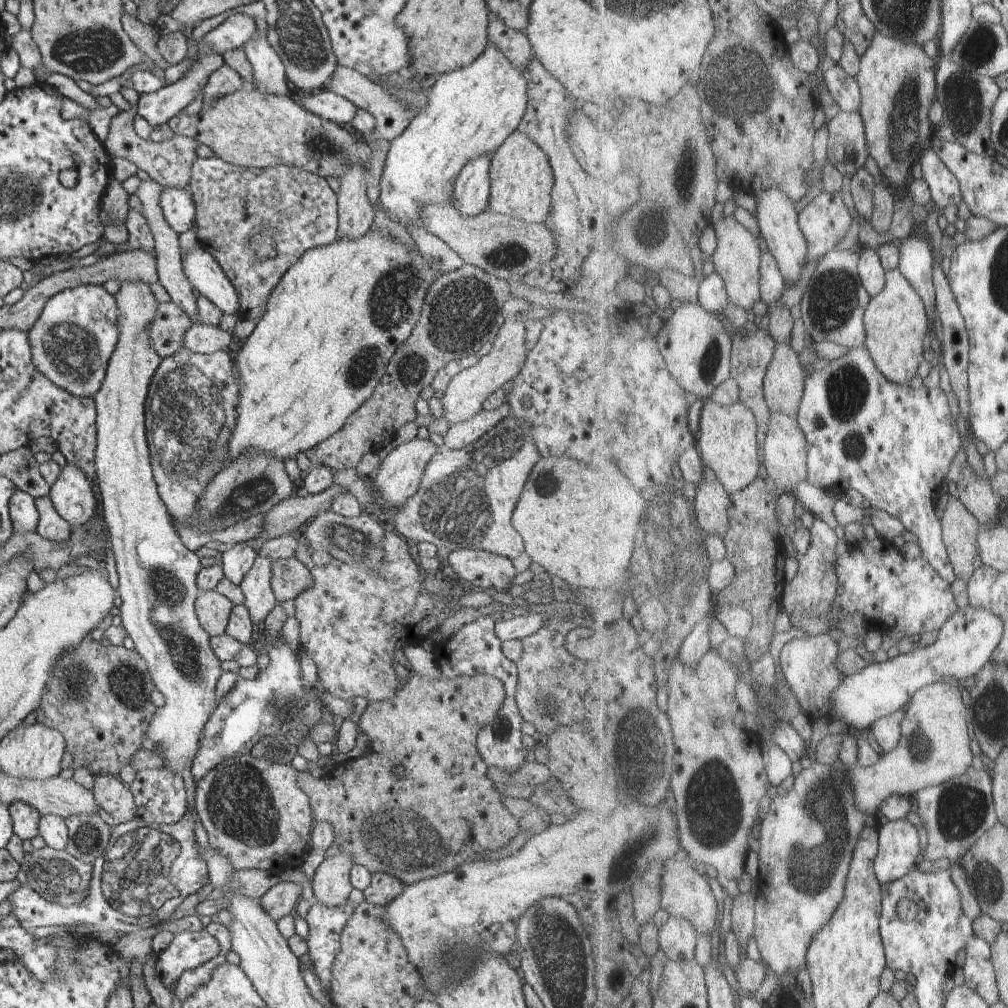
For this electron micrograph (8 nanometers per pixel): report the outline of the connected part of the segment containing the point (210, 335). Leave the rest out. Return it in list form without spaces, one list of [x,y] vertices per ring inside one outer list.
[[[194,322],[184,336],[184,347],[194,353],[211,354],[228,349],[233,336],[220,327]]]

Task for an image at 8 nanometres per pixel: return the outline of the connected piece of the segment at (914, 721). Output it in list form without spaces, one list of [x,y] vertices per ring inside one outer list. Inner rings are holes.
[[[949,679],[926,686],[910,703],[903,724],[904,738],[896,751],[883,754],[881,762],[868,767],[860,763],[850,766],[841,758],[835,762],[840,770],[848,770],[854,790],[857,790],[858,806],[862,810],[877,814],[885,802],[896,794],[915,796],[927,787],[942,785],[963,776],[974,766],[974,731],[962,698],[962,688]]]

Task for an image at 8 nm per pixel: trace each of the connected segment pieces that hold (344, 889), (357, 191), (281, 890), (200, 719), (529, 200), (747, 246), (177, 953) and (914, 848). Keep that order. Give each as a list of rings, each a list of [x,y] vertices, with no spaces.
[[[343,851],[324,860],[314,874],[313,900],[328,907],[346,904],[353,890],[350,883],[350,870],[353,866],[350,854]]]
[[[350,166],[346,174],[337,179],[340,182],[337,194],[339,238],[356,240],[372,231],[375,213],[366,192],[368,171],[366,166]]]
[[[283,882],[272,886],[260,900],[262,908],[274,922],[278,923],[280,918],[294,914],[295,907],[302,899],[302,885],[294,882]]]
[[[140,280],[136,282],[121,282],[118,292],[116,292],[113,296],[116,298],[116,304],[118,304],[118,329],[120,334],[118,336],[118,344],[116,344],[116,348],[114,348],[113,354],[109,359],[104,383],[93,397],[97,410],[97,444],[96,450],[94,450],[96,480],[94,482],[97,483],[98,488],[100,489],[100,496],[102,496],[102,514],[105,519],[105,526],[107,527],[110,538],[112,539],[110,542],[112,542],[112,550],[114,551],[114,555],[116,557],[116,578],[119,581],[116,585],[116,590],[117,593],[120,594],[120,600],[122,600],[122,604],[120,604],[120,618],[122,619],[121,626],[125,629],[127,636],[134,641],[134,646],[136,646],[135,650],[138,654],[140,654],[140,656],[142,656],[142,659],[147,664],[147,672],[150,674],[152,682],[154,682],[154,686],[156,686],[156,689],[161,692],[165,698],[164,705],[157,708],[154,718],[152,718],[152,722],[148,724],[146,736],[150,741],[154,742],[154,744],[158,743],[160,744],[160,747],[163,747],[162,756],[164,757],[164,760],[166,760],[165,769],[168,770],[170,774],[173,774],[173,776],[178,780],[185,768],[191,768],[192,770],[194,758],[196,758],[198,748],[200,748],[200,742],[202,742],[202,732],[204,732],[204,726],[206,726],[206,722],[208,722],[212,712],[218,704],[216,699],[216,686],[220,676],[223,674],[223,670],[221,668],[220,660],[216,657],[216,654],[210,647],[209,639],[211,637],[202,629],[202,626],[200,626],[200,622],[198,621],[198,616],[196,615],[195,603],[201,593],[198,586],[196,586],[196,576],[202,569],[201,560],[198,556],[196,556],[194,551],[190,551],[189,548],[185,546],[185,543],[182,542],[172,520],[169,518],[169,510],[166,507],[166,504],[161,500],[161,492],[159,491],[153,478],[153,468],[151,466],[149,452],[150,446],[147,442],[147,429],[145,428],[145,415],[147,410],[148,390],[152,382],[152,378],[154,377],[156,370],[158,370],[158,366],[162,362],[162,359],[150,344],[150,326],[154,321],[156,312],[158,311],[159,302],[152,293],[149,284],[140,282]]]
[[[520,130],[512,132],[491,156],[488,209],[528,223],[545,223],[550,214],[553,171],[548,156]]]
[[[733,216],[724,217],[715,226],[718,236],[720,236],[720,248],[712,257],[717,272],[720,272],[728,282],[731,302],[746,309],[753,308],[756,302],[763,300],[762,268],[764,264],[764,250],[760,246],[760,236],[754,236],[742,222],[738,222]]]
[[[206,928],[199,932],[184,930],[174,934],[166,950],[157,954],[156,978],[162,986],[176,985],[186,970],[196,970],[204,962],[218,956],[220,946]]]
[[[884,820],[881,829],[881,854],[877,860],[877,874],[883,884],[903,880],[918,867],[922,854],[920,829],[910,820]]]

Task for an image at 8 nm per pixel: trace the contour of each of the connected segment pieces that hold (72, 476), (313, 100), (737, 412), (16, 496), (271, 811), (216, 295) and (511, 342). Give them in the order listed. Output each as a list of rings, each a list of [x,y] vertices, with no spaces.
[[[74,464],[64,466],[48,498],[58,515],[72,527],[80,527],[94,517],[92,482]]]
[[[326,89],[320,93],[306,93],[306,96],[302,96],[299,100],[298,103],[306,110],[335,124],[353,123],[358,112],[358,108],[352,102]]]
[[[710,399],[706,402],[706,408],[703,410],[700,434],[698,446],[703,446],[701,452],[703,453],[707,466],[715,471],[718,479],[724,482],[724,485],[730,493],[742,492],[742,490],[746,490],[746,488],[749,488],[754,482],[758,481],[762,473],[762,458],[760,458],[760,452],[763,442],[760,441],[758,416],[750,406],[746,406],[743,401],[734,405],[724,405]]]
[[[16,488],[9,501],[9,514],[14,533],[36,531],[39,515],[36,509],[36,499],[28,492]]]
[[[249,753],[248,755],[236,756],[236,758],[224,760],[222,764],[218,764],[218,766],[212,768],[208,774],[204,774],[204,776],[196,782],[196,809],[198,816],[202,821],[202,826],[204,826],[204,830],[206,830],[206,834],[208,835],[210,846],[215,850],[218,850],[221,854],[224,854],[226,858],[230,858],[232,867],[235,871],[260,869],[266,872],[279,874],[287,868],[302,866],[304,856],[311,848],[311,830],[313,829],[314,819],[310,800],[299,786],[300,773],[301,772],[298,772],[289,761],[284,764],[284,761],[275,761],[274,759],[268,759],[265,756],[256,758]]]
[[[200,244],[182,254],[181,258],[184,273],[194,290],[214,302],[223,313],[239,316],[238,290],[232,286],[219,263]]]
[[[516,316],[512,319],[506,319],[494,340],[490,353],[482,356],[478,363],[471,368],[458,371],[456,376],[450,380],[450,384],[448,384],[448,388],[441,399],[444,409],[443,419],[450,426],[474,418],[478,412],[483,410],[484,402],[496,390],[499,390],[520,373],[527,358],[526,352],[528,352],[526,336],[527,331],[522,320],[519,321]]]

